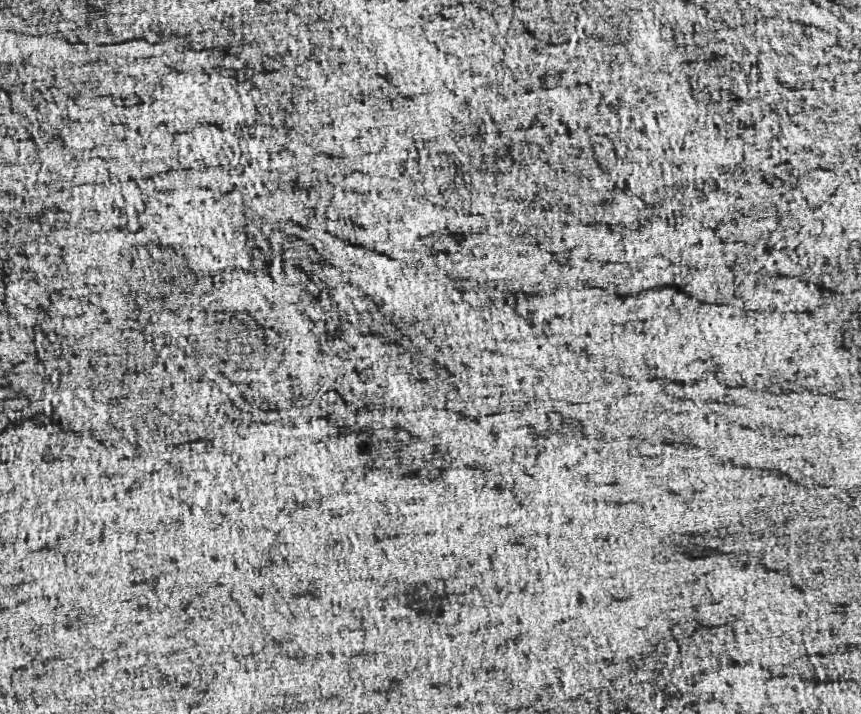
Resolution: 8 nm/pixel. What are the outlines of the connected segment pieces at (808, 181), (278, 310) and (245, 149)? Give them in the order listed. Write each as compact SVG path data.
M808 170L804 176L804 198L814 210L822 206L836 190L838 172L836 170Z
M244 270L218 274L214 278L214 290L200 306L194 308L192 320L186 326L188 340L194 344L198 344L200 340L210 350L210 366L216 368L230 382L234 382L244 398L260 410L288 410L296 404L298 398L306 398L320 390L326 372L320 334L316 326L288 300L288 292L280 284L272 282L268 276Z
M246 138L246 140L242 140L242 144L240 144L240 154L242 154L244 158L248 158L248 160L256 160L256 158L260 158L262 154L266 154L266 144L264 144L264 140L260 140L260 138Z

